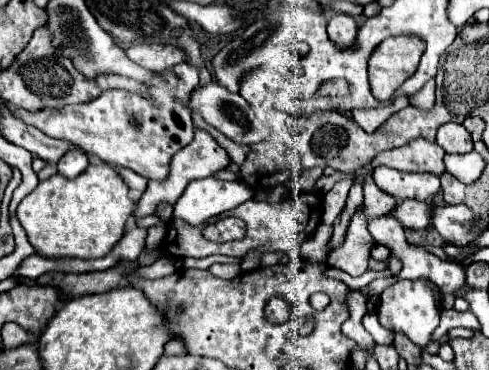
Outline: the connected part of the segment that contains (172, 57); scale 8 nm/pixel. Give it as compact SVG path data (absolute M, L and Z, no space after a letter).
M156 44L156 46L130 46L126 50L126 56L152 70L152 72L162 72L166 68L172 68L180 62L186 60L186 54L182 54L182 50L178 50L176 46L170 44Z

